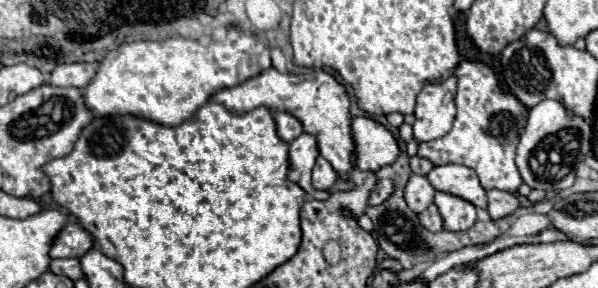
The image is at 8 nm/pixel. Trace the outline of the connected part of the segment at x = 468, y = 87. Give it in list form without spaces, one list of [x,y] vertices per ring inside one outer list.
[[[463,60],[455,68],[455,76],[457,76],[457,98],[455,98],[457,116],[455,116],[453,128],[443,138],[420,143],[417,154],[423,156],[423,158],[429,158],[435,166],[451,162],[451,164],[463,164],[463,166],[473,168],[485,190],[497,188],[497,190],[505,190],[505,192],[517,192],[519,186],[523,184],[523,180],[519,176],[519,170],[515,168],[515,150],[517,150],[517,144],[519,144],[519,136],[523,134],[523,128],[527,124],[529,108],[519,104],[519,100],[515,100],[515,94],[503,92],[497,84],[495,72],[483,62]]]

